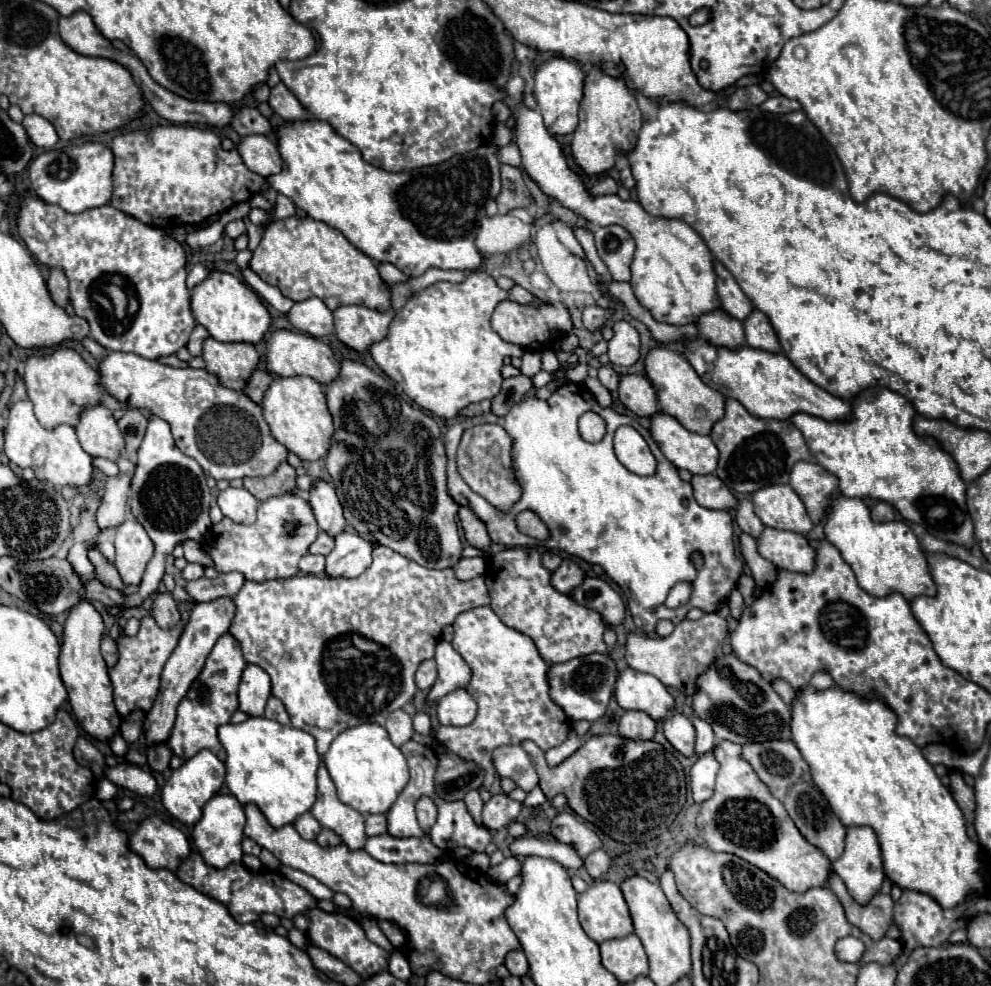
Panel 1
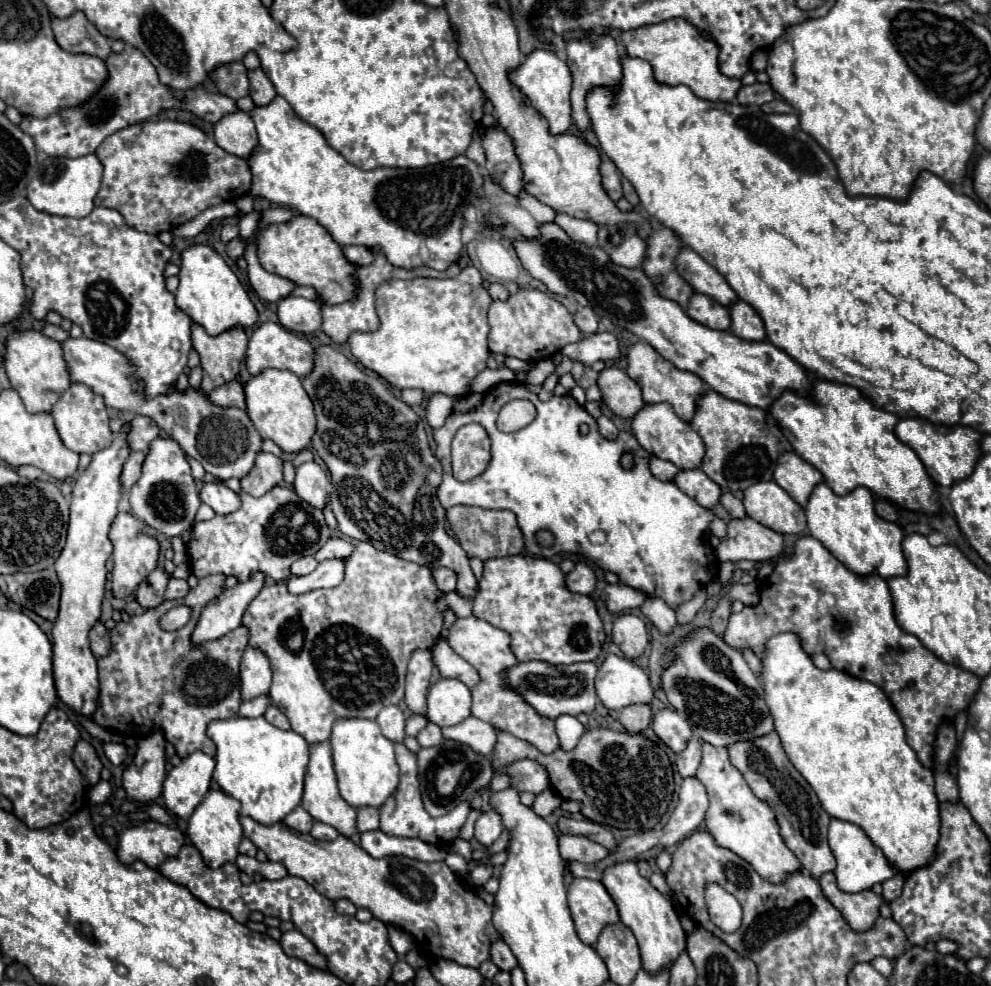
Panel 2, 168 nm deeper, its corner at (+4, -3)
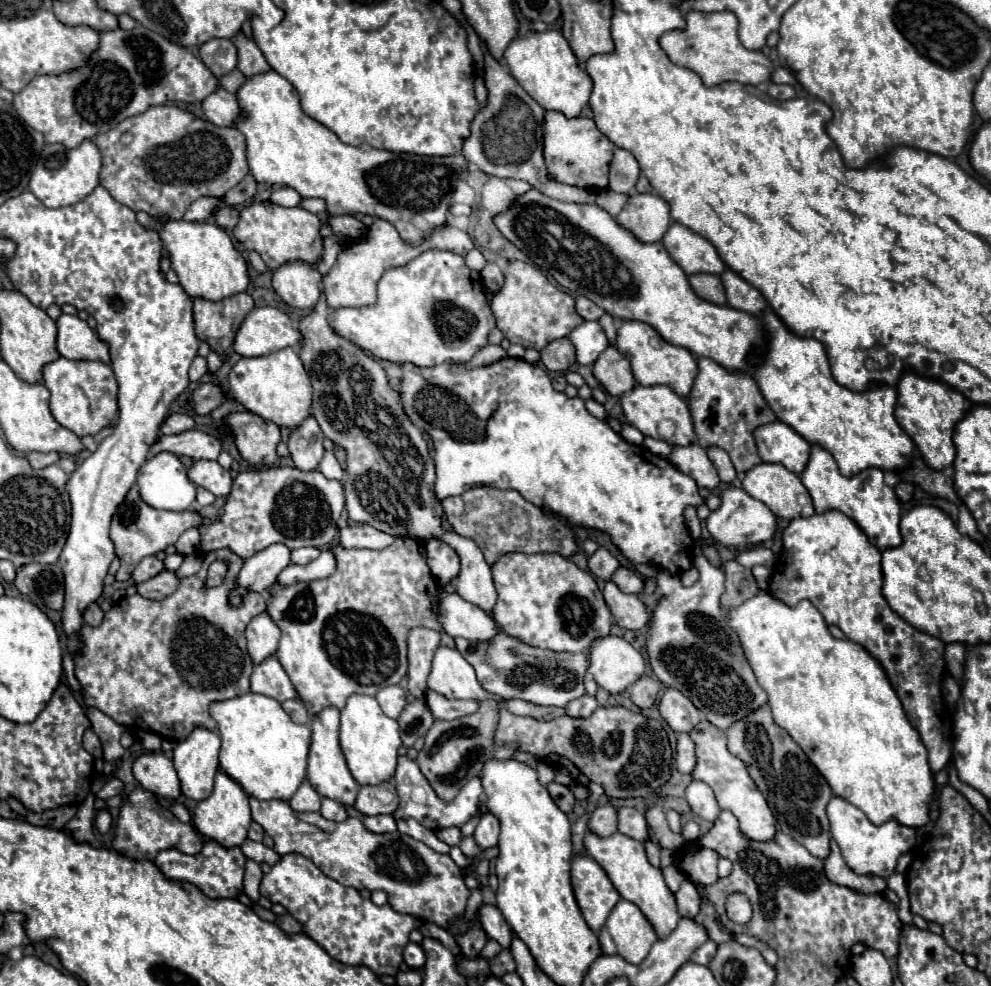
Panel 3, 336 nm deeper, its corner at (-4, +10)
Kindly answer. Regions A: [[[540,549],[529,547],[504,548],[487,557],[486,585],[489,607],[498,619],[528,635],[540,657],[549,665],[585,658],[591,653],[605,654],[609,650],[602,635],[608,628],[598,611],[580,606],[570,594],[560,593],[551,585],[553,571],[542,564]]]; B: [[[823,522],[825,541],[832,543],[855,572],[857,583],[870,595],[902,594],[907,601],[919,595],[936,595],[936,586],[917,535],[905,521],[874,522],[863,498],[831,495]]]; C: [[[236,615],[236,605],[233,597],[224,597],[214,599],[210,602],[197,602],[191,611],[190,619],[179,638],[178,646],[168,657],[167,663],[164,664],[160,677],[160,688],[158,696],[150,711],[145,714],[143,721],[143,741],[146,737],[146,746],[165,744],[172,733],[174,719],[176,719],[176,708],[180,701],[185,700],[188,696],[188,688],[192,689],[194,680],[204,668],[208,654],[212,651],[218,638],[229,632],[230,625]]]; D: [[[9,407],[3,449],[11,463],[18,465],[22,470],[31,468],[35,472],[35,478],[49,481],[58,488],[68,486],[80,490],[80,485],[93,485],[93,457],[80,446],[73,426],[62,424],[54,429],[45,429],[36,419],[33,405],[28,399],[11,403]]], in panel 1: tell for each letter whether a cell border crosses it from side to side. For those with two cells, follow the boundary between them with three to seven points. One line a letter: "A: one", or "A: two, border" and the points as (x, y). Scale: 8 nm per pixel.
A: one
B: one
C: one
D: one

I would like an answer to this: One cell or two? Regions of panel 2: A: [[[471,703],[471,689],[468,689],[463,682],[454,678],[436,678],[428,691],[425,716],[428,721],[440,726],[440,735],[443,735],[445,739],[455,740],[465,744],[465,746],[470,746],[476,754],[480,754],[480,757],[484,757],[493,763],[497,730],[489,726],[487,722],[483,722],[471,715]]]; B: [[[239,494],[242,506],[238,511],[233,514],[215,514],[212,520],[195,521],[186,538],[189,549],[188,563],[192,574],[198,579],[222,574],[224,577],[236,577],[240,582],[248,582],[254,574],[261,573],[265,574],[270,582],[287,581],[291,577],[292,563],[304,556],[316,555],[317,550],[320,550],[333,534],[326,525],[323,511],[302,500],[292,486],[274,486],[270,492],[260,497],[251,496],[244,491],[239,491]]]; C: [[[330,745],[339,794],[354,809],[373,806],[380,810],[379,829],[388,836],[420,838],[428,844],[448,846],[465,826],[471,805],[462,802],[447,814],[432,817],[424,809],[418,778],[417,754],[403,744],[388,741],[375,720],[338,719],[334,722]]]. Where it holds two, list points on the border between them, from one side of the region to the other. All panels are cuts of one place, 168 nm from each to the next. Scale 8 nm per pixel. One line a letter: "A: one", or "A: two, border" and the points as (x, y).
A: two, border (470, 714), (458, 724), (449, 725), (441, 729)
B: one
C: two, border (395, 743), (394, 756), (398, 766), (398, 782), (385, 802), (378, 807)

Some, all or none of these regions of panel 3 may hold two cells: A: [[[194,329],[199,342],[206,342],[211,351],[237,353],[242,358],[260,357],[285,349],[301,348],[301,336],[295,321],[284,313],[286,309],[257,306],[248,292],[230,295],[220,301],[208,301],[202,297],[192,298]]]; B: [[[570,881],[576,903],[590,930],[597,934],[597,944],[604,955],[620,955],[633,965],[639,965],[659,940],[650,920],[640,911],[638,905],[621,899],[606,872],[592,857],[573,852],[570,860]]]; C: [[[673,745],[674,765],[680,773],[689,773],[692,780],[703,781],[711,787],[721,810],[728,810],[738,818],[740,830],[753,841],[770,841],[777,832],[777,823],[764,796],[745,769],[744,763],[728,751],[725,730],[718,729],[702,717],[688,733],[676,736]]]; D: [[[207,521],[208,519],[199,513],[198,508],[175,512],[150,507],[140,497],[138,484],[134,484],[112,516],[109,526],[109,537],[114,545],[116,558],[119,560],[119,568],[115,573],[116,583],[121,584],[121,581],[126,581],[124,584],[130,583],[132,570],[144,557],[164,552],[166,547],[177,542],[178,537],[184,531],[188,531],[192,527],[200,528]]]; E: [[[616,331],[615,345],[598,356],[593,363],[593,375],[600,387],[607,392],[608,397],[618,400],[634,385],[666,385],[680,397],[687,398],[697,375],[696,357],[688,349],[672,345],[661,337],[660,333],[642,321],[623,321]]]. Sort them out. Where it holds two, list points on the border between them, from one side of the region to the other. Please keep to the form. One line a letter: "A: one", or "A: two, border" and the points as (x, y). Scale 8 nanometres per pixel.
A: two, border (255, 304), (243, 317), (235, 330), (231, 343), (232, 351)
B: two, border (620, 898), (613, 905), (597, 934)
C: two, border (688, 733), (687, 735), (694, 746), (695, 756), (695, 764), (691, 774)
D: one
E: two, border (615, 345), (629, 362), (633, 378), (637, 383)

